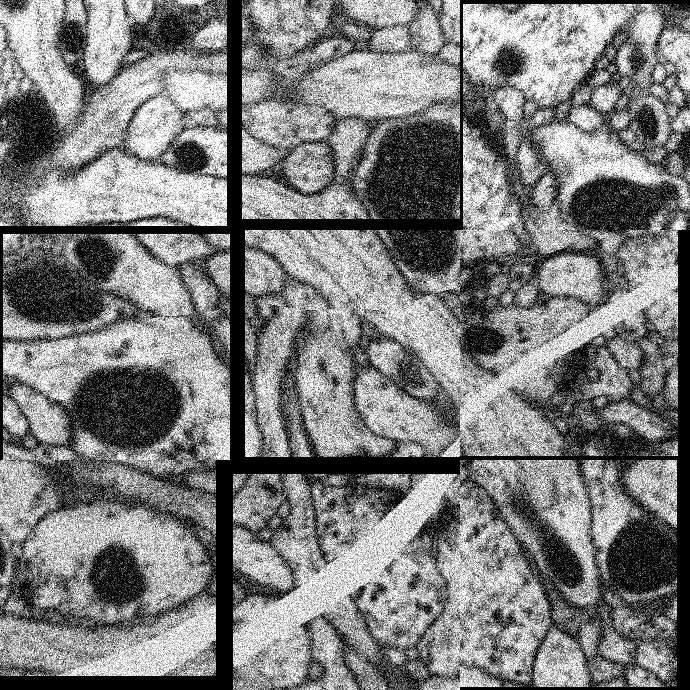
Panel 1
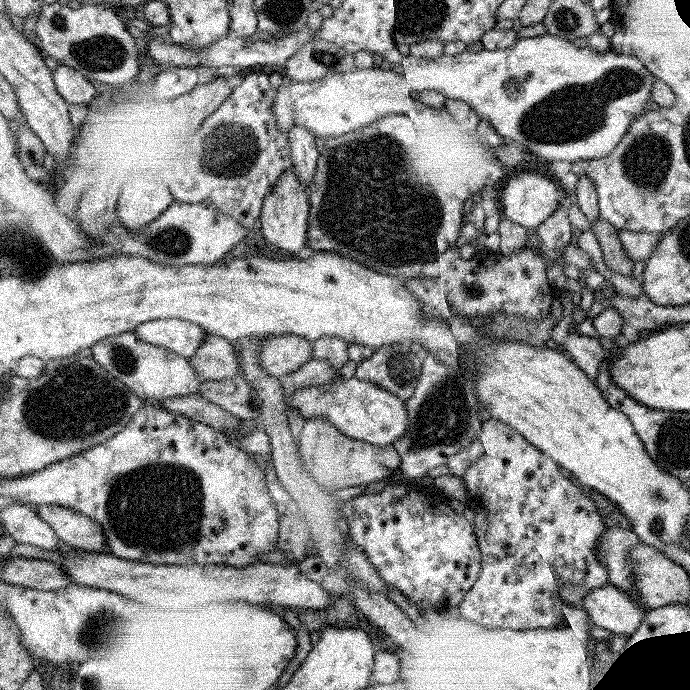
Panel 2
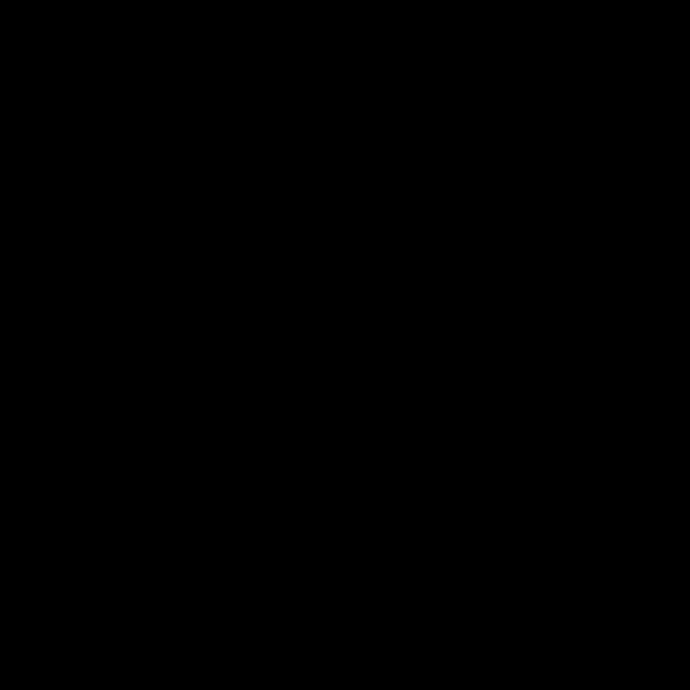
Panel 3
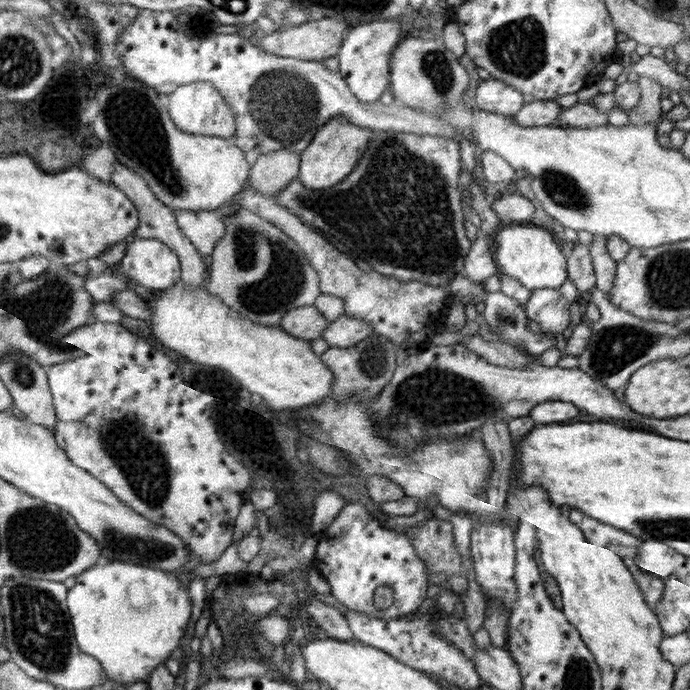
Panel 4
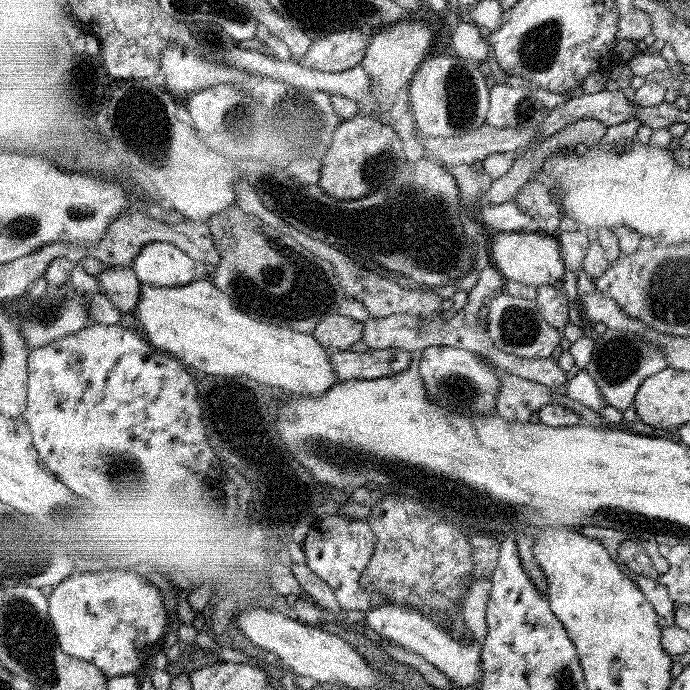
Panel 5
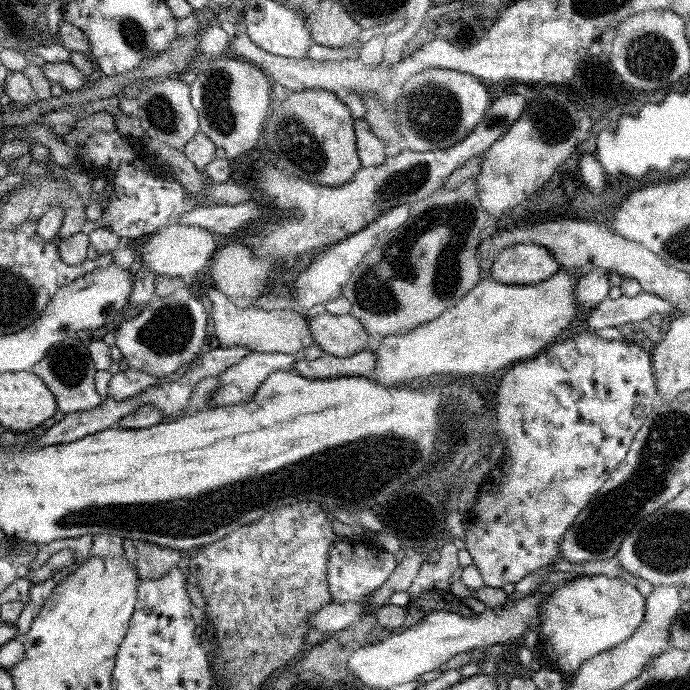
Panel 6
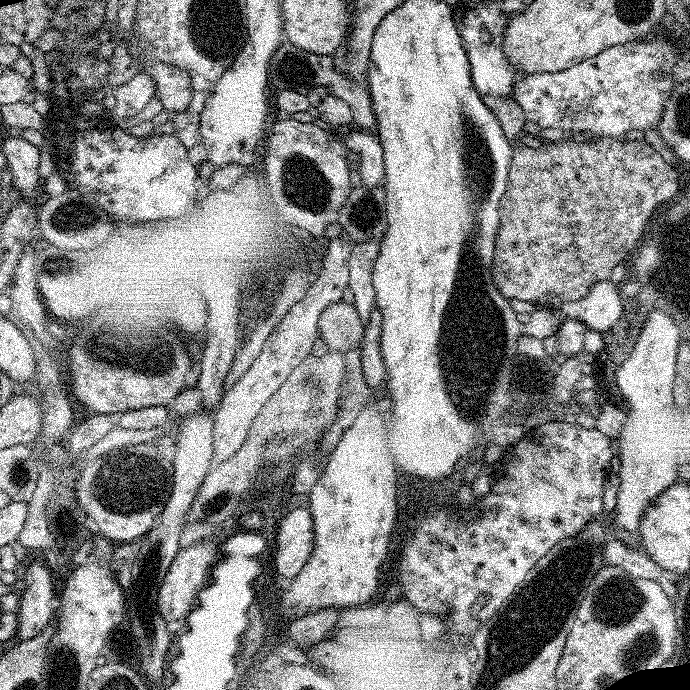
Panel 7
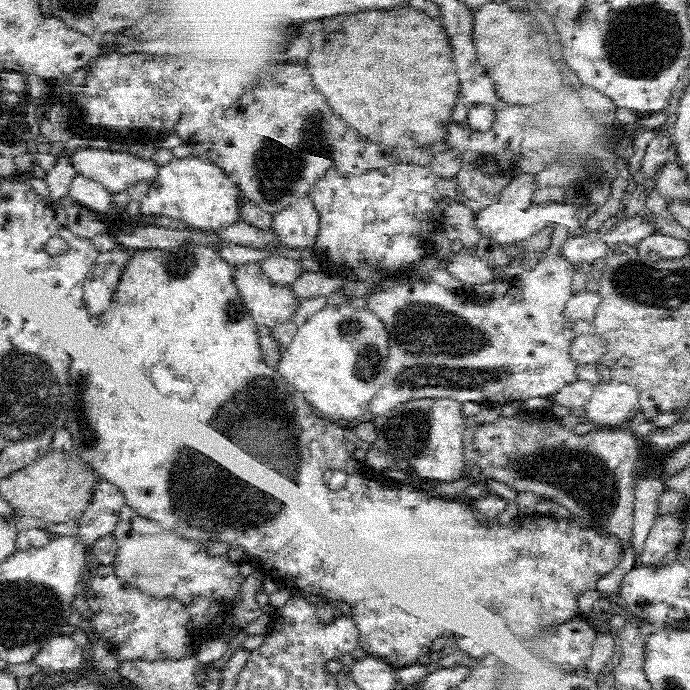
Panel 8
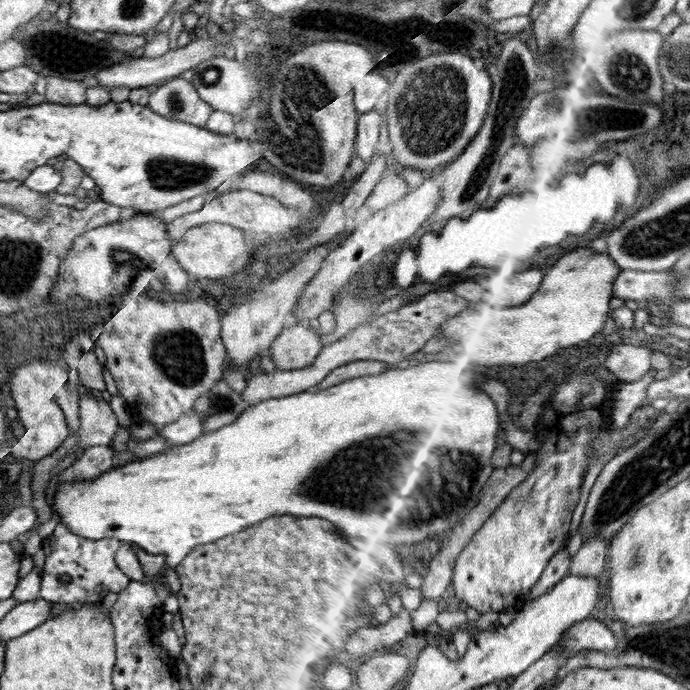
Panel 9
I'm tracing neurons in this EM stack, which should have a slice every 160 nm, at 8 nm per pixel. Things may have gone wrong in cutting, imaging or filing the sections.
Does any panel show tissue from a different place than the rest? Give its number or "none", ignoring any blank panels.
8

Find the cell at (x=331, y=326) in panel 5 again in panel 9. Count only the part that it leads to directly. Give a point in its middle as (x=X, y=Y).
(x=296, y=348)

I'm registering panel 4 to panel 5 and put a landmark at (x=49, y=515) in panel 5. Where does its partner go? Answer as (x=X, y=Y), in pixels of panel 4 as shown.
(x=76, y=514)

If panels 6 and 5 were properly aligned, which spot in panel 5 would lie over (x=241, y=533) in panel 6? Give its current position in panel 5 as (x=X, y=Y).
(x=444, y=530)

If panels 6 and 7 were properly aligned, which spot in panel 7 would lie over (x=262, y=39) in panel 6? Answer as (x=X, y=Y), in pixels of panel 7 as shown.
(x=22, y=341)

